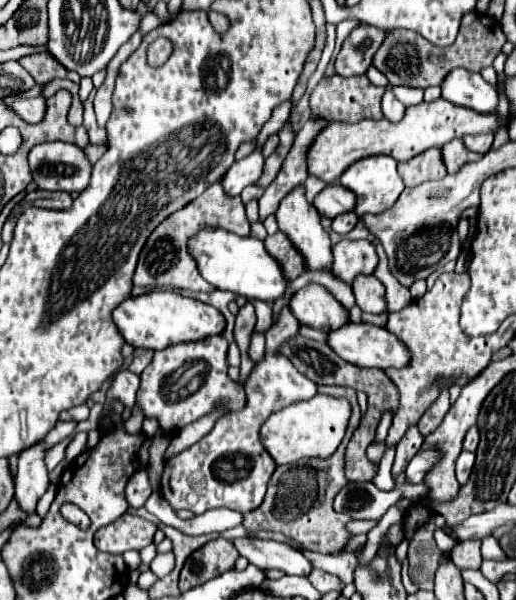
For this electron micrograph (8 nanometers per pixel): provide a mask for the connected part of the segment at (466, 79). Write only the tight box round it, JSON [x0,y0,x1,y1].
[440,68,498,112]

